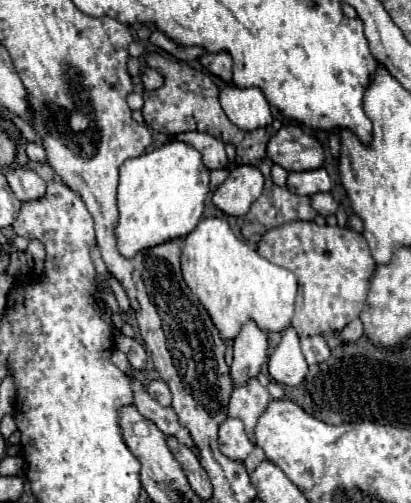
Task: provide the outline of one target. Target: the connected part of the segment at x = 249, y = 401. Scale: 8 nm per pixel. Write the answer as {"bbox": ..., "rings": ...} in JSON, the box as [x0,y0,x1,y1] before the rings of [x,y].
{"bbox":[228,379,270,441],"rings":[[[250,379],[242,387],[234,387],[230,403],[228,403],[228,417],[238,417],[246,425],[248,437],[254,441],[254,427],[260,415],[266,411],[270,403],[270,393],[266,387],[258,383],[258,379]]]}

